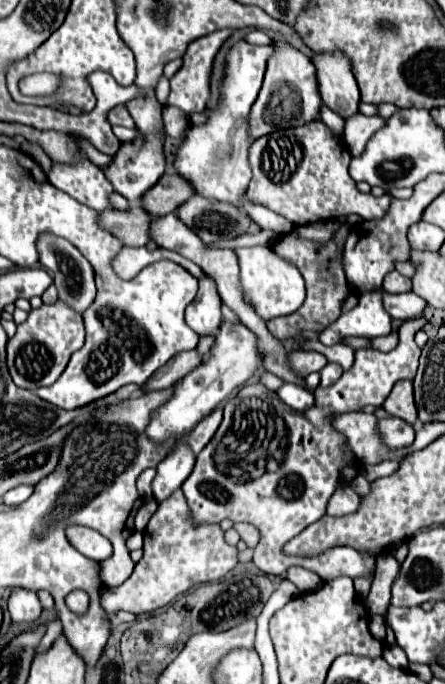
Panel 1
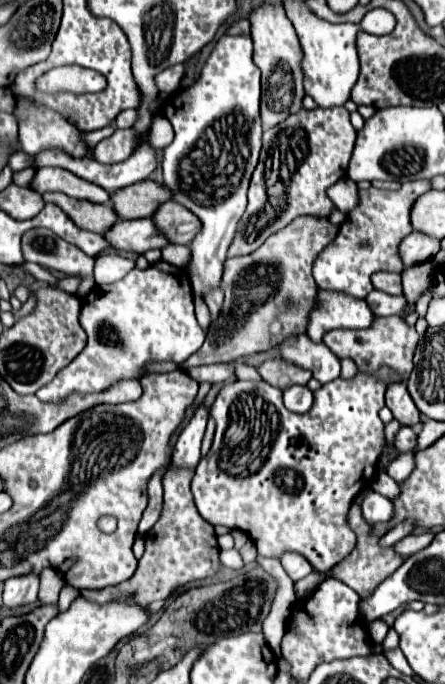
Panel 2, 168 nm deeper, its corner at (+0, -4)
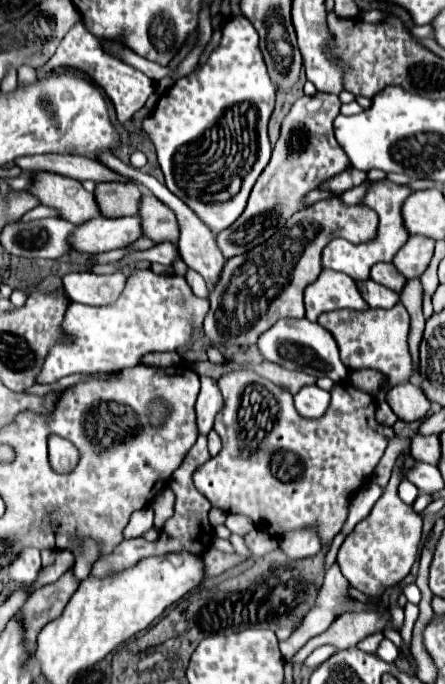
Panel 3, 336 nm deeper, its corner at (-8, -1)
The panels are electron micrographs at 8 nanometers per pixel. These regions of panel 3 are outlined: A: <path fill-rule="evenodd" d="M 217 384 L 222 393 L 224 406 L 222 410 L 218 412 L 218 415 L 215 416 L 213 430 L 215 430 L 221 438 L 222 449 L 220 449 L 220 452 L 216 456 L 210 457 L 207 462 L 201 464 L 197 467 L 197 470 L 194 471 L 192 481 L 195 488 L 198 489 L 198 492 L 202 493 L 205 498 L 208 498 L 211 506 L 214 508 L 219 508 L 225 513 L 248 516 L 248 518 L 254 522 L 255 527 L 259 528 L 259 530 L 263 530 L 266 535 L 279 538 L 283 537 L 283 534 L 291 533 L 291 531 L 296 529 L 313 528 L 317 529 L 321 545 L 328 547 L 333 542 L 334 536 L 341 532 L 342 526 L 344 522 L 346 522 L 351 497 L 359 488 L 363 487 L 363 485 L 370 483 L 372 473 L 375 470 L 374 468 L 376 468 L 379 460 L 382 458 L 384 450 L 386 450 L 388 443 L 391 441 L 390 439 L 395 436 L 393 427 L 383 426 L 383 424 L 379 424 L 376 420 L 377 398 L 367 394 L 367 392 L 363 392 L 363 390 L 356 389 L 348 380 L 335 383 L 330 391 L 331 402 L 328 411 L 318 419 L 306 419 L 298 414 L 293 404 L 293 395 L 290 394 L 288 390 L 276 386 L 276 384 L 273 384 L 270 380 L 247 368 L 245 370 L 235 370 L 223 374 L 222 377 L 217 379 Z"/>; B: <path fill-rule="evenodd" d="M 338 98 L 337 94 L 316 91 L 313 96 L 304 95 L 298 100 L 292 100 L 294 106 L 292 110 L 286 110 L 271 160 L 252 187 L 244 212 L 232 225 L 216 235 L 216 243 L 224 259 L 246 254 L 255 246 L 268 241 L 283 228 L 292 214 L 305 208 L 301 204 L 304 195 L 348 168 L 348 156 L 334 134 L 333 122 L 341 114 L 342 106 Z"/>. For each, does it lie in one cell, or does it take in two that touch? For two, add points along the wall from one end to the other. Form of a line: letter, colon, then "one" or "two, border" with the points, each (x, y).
A: one
B: one

